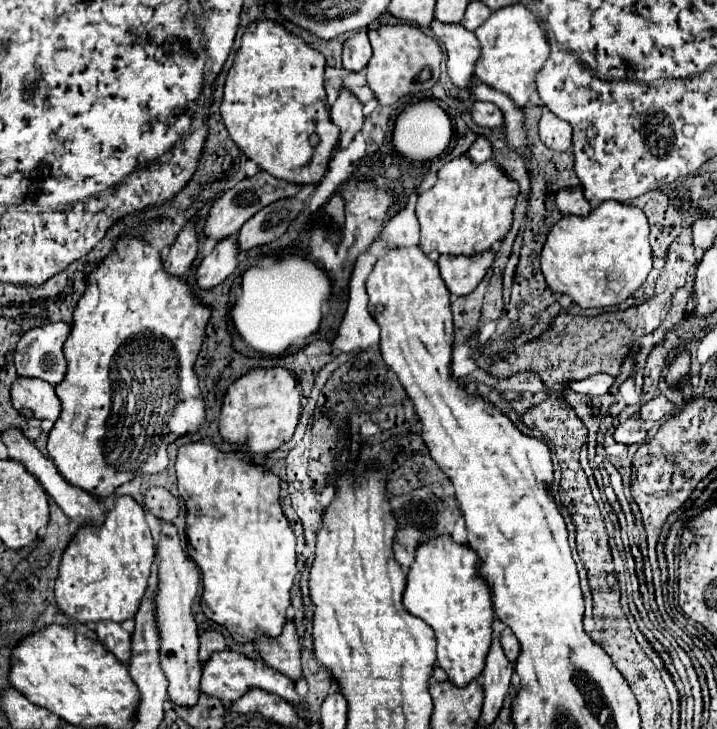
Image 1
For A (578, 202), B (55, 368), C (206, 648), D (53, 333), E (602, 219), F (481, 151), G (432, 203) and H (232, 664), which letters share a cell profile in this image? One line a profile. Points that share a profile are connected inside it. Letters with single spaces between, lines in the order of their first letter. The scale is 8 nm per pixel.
A
B D
C
E
F
G
H

